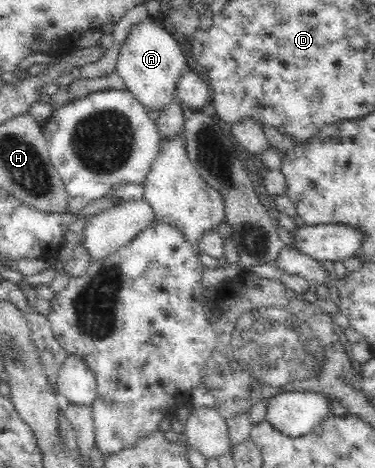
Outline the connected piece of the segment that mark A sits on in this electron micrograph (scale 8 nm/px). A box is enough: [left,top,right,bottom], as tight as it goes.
[116,18,188,111]

